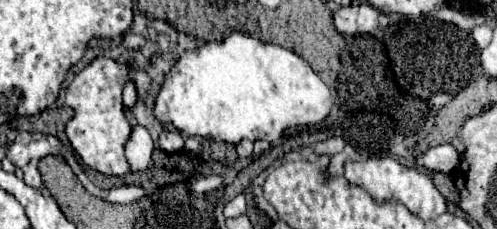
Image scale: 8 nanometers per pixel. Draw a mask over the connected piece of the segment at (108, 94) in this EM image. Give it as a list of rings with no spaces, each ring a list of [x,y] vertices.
[[[96,57],[86,69],[82,69],[66,89],[64,103],[74,109],[74,119],[66,125],[66,135],[80,161],[104,175],[126,175],[130,167],[124,157],[124,143],[130,133],[130,123],[122,111],[122,89],[126,81],[134,81],[142,97],[148,95],[150,77],[144,69],[130,69],[118,61]]]

